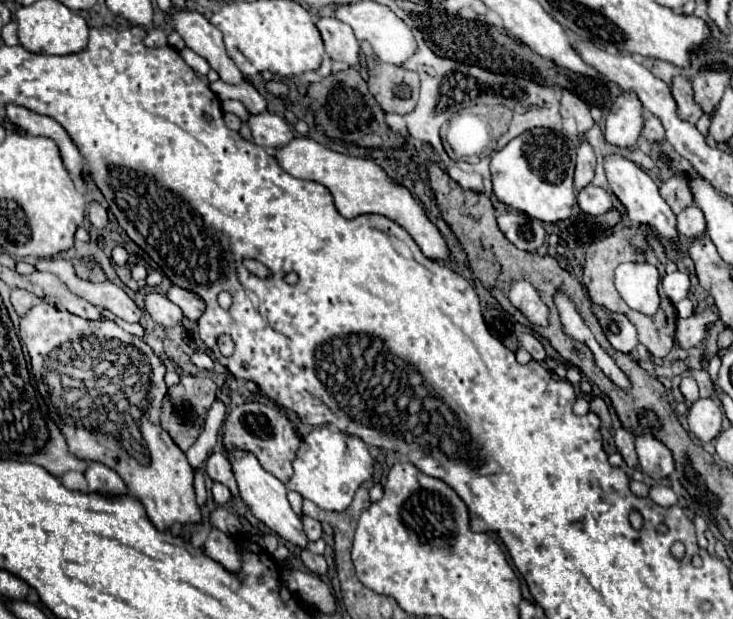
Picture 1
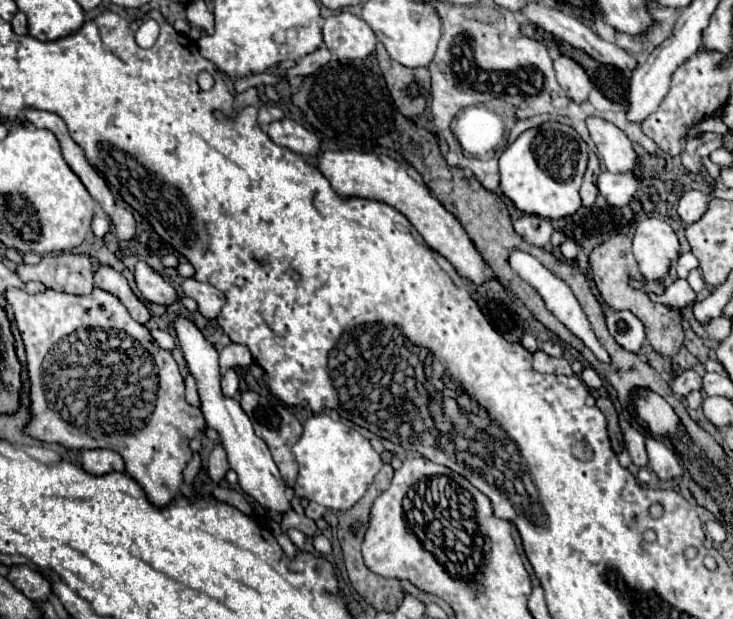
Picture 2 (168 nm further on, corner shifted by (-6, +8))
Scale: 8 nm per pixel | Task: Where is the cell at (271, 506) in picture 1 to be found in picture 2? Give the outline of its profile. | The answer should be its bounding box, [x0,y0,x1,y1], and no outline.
[175,316,293,512]

